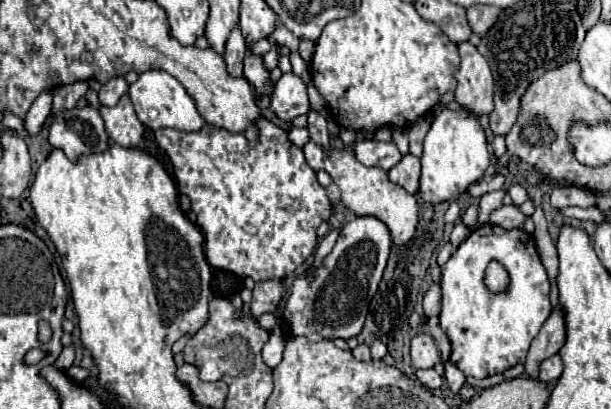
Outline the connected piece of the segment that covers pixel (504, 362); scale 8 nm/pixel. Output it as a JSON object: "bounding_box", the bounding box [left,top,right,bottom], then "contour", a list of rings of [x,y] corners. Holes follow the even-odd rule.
{"bounding_box":[439,225,551,379],"contour":[[[481,225],[477,227],[451,255],[451,259],[443,267],[441,277],[441,313],[439,313],[439,325],[447,333],[447,337],[453,343],[451,363],[457,365],[467,377],[485,379],[489,375],[505,373],[517,363],[523,363],[529,351],[529,345],[533,337],[539,333],[547,317],[551,315],[551,303],[549,303],[549,291],[551,281],[549,275],[539,259],[539,253],[535,249],[535,237],[529,235],[523,229],[501,229],[497,225]],[[491,261],[499,261],[505,271],[509,273],[509,287],[501,293],[491,293],[485,285],[485,269]]]}

